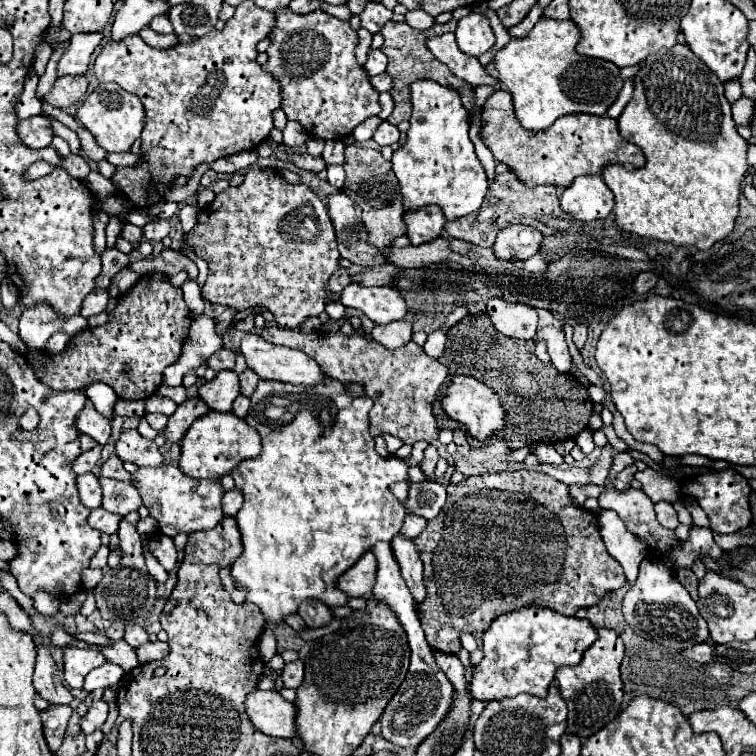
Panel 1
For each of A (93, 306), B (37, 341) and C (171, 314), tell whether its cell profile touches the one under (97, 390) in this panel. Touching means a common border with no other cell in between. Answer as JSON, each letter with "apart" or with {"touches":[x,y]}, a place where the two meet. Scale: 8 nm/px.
{"A":"apart","B":"apart","C":{"touches":[105,384]}}

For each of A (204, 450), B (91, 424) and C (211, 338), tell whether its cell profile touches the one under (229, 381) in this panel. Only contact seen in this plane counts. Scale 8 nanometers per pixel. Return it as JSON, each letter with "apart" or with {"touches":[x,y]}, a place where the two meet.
{"A":{"touches":[220,411]},"B":"apart","C":"apart"}

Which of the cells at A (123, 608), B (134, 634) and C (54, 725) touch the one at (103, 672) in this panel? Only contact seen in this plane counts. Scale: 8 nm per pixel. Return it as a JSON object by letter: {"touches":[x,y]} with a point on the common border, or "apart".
{"A":"apart","B":"apart","C":"apart"}

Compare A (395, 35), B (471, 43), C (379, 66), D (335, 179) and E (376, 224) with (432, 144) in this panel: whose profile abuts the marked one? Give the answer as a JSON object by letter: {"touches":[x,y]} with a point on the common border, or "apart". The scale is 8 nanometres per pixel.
{"A":{"touches":[439,84]},"B":"apart","C":"apart","D":"apart","E":{"touches":[398,185]}}

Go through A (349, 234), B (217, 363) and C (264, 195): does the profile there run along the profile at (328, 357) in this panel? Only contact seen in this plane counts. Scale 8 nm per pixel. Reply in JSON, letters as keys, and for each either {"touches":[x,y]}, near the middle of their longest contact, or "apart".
{"A":"apart","B":"apart","C":{"touches":[284,326]}}

